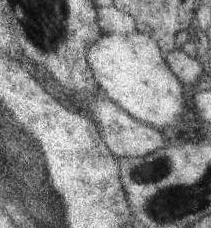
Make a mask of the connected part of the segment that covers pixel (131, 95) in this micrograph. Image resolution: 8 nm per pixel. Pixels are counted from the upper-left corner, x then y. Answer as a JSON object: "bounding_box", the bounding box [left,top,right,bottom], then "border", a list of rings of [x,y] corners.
{"bounding_box":[89,29,188,130],"border":[[[139,29],[129,34],[105,34],[102,41],[96,42],[90,48],[89,64],[93,66],[94,74],[98,82],[102,85],[105,96],[110,98],[135,116],[160,130],[164,128],[178,126],[188,110],[188,100],[186,100],[186,86],[177,74],[174,74],[170,63],[162,50],[161,43],[151,34],[146,34]]]}

